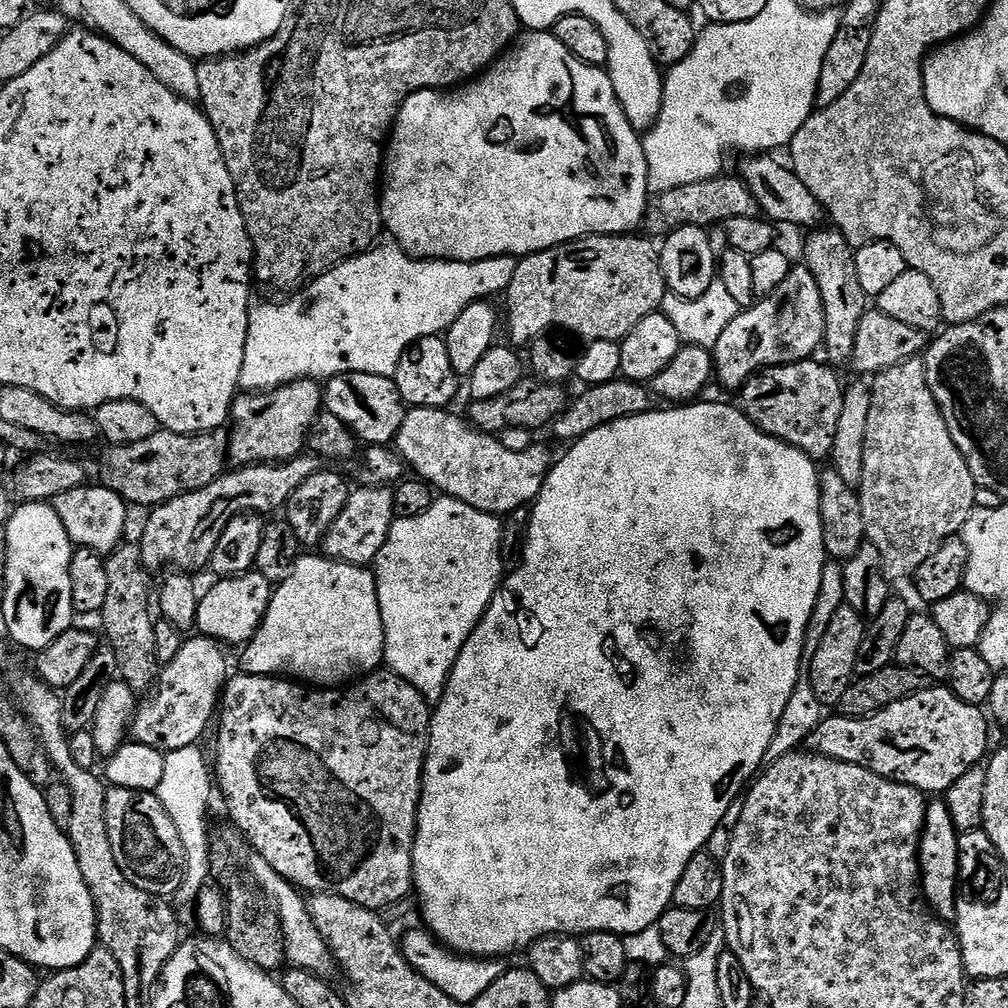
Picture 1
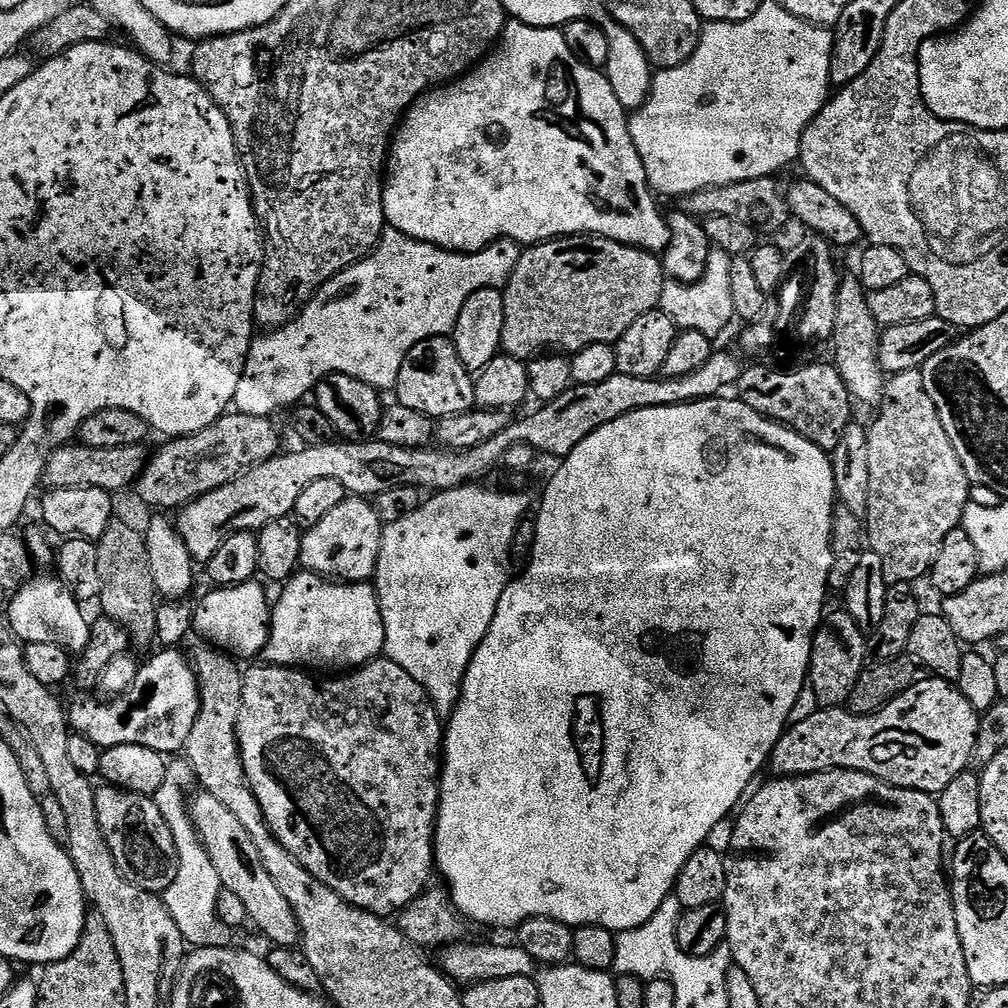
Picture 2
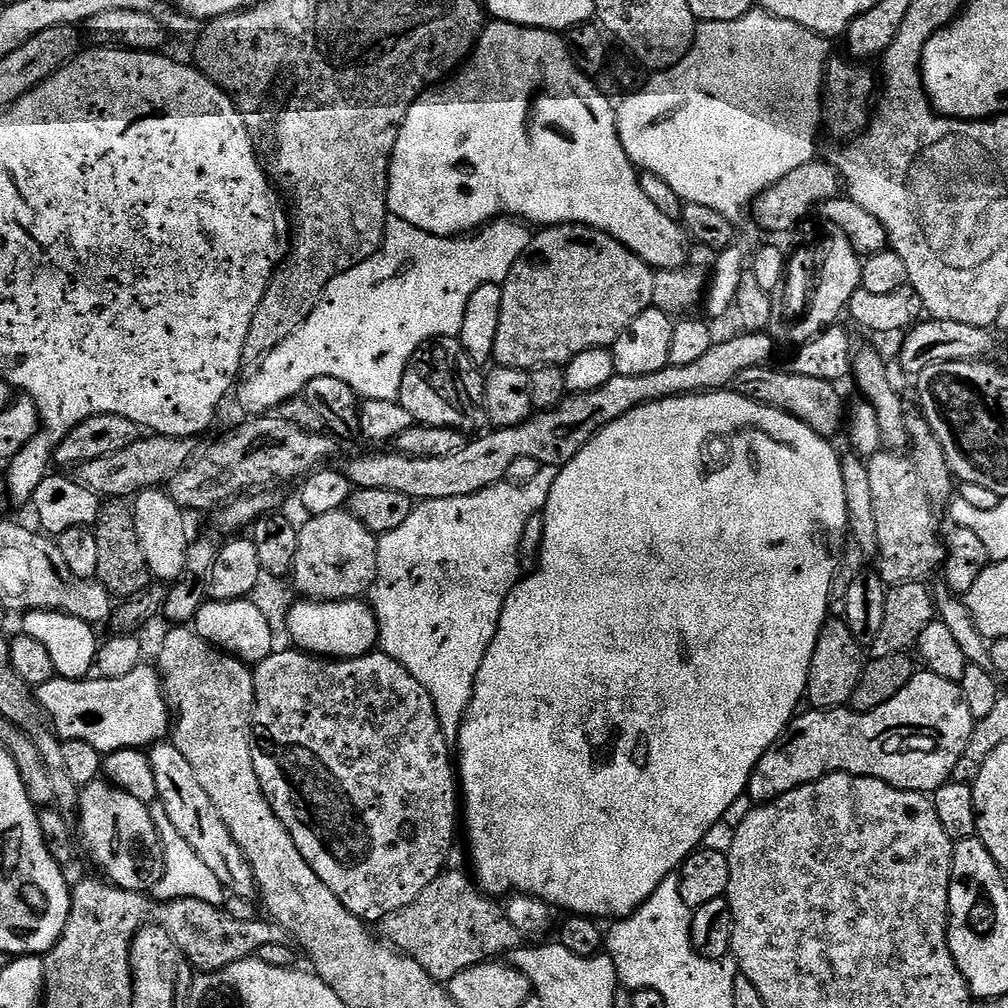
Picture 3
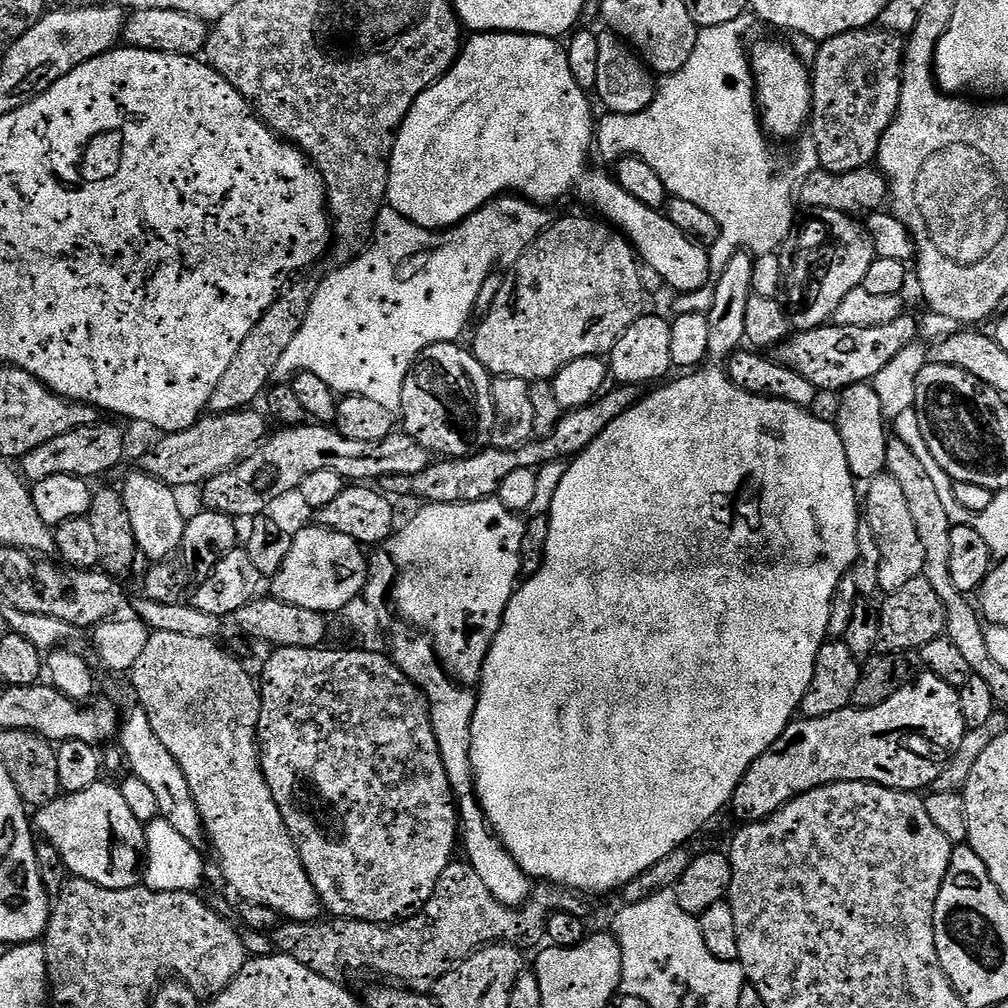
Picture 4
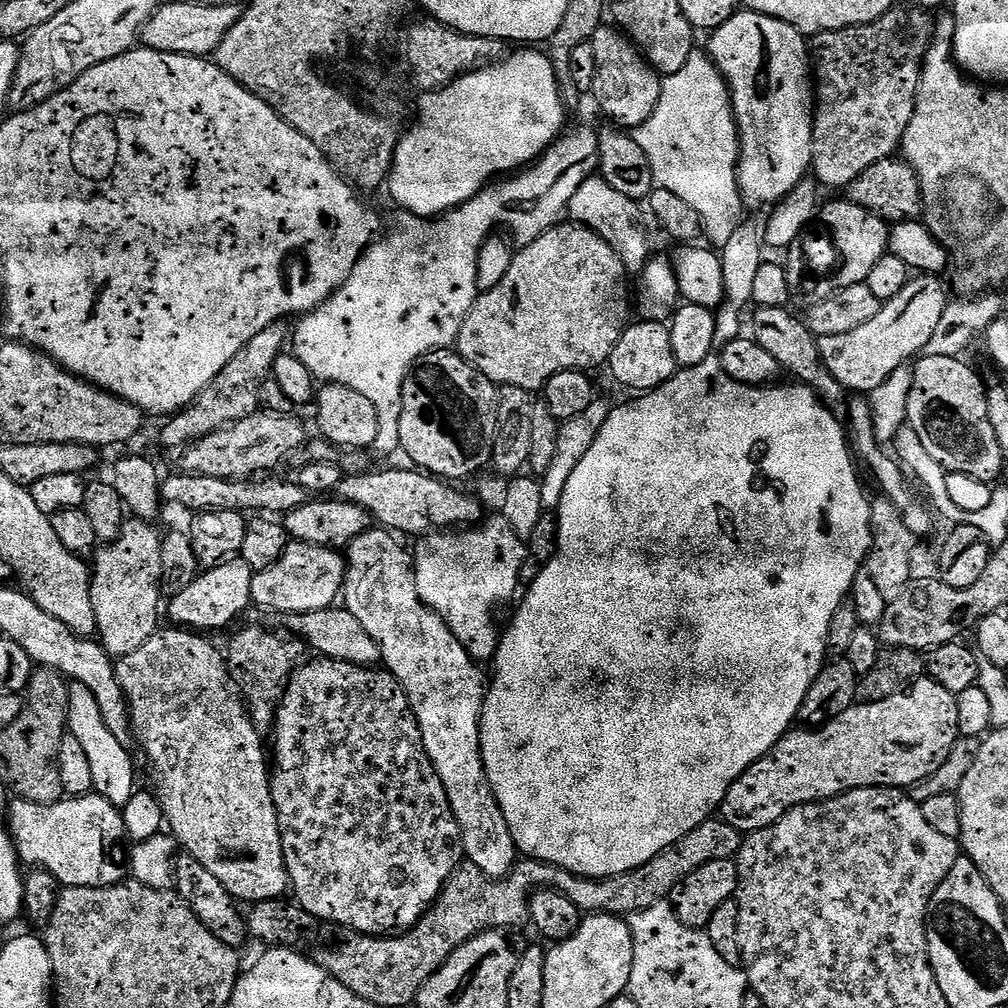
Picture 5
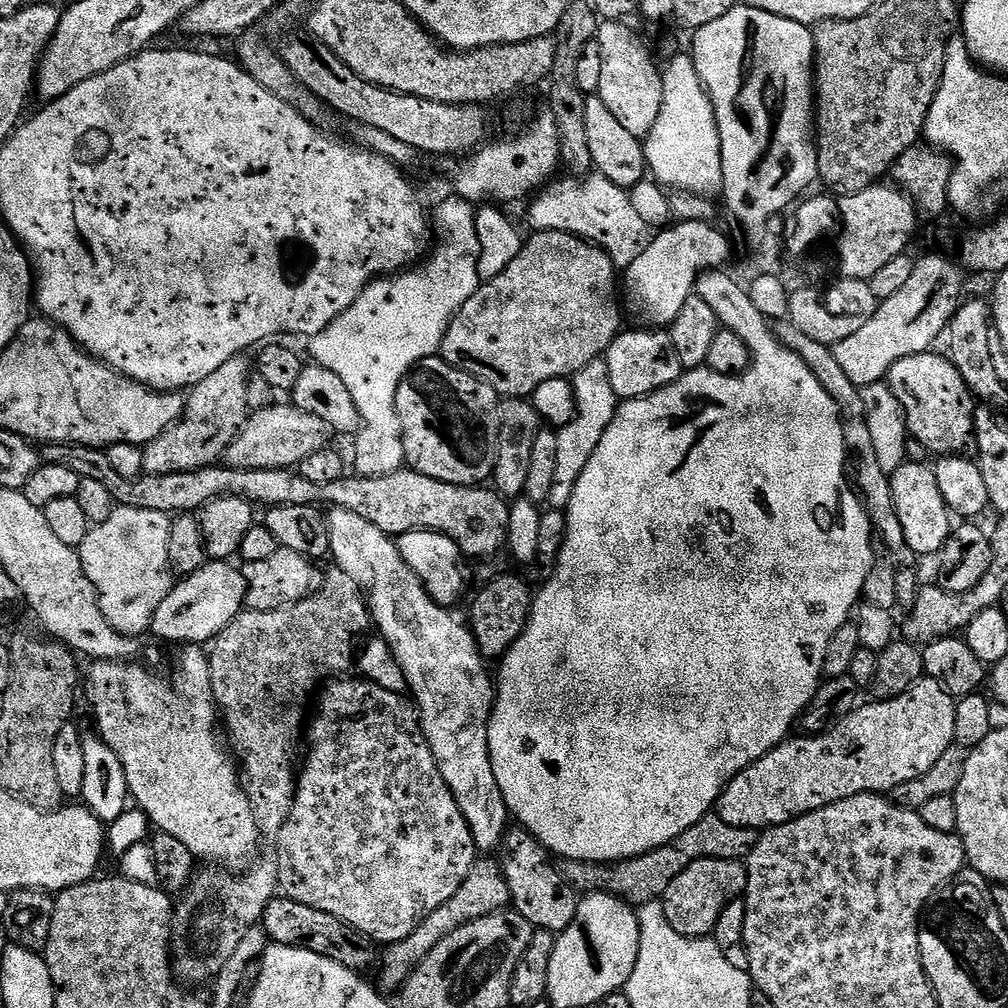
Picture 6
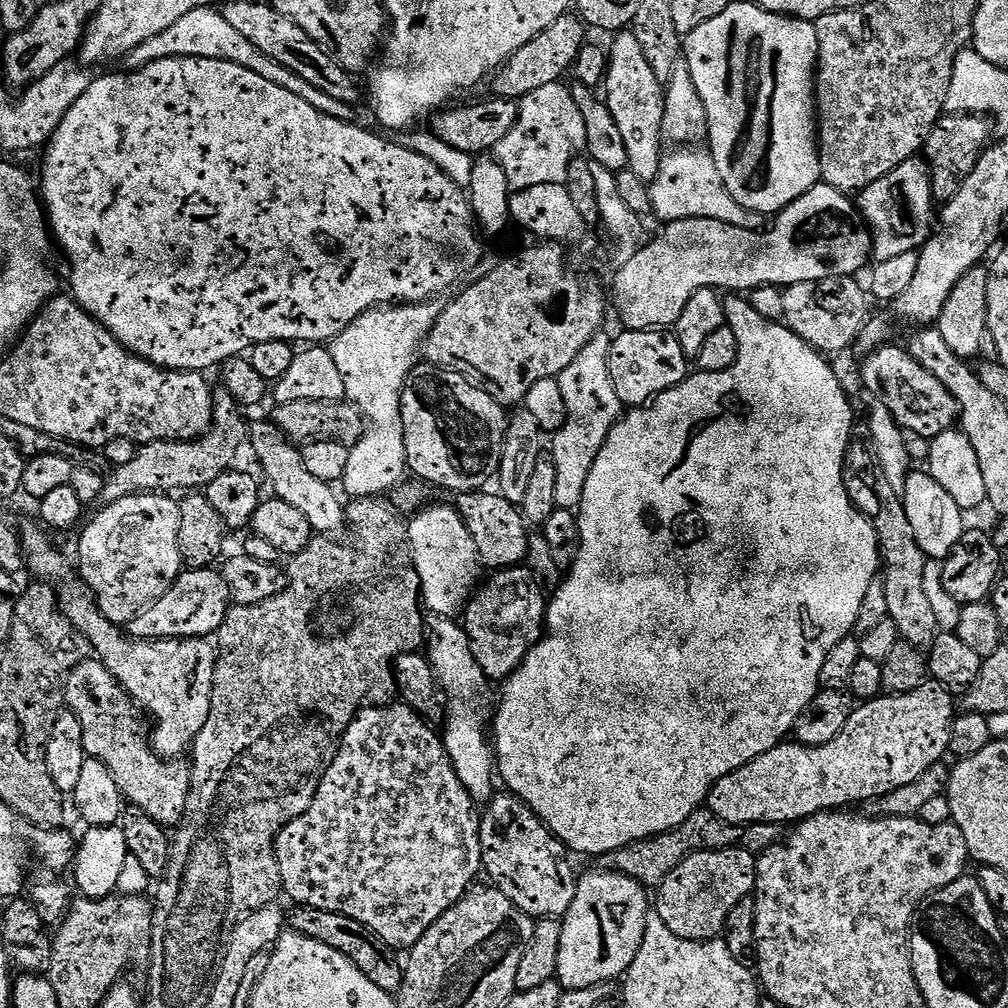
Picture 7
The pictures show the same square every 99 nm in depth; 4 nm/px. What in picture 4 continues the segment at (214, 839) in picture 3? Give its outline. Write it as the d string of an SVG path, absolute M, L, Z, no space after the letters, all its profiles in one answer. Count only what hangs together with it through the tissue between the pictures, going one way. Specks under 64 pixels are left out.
M132 702L128 709L123 709L123 720L118 732L119 747L126 757L127 767L131 775L142 778L146 786L154 793L154 799L158 802L160 811L159 819L170 822L174 826L177 836L186 838L186 842L200 846L205 843L204 820L200 817L200 810L194 800L194 794L190 792L190 782L186 780L186 774L182 772L182 766L174 760L174 754L162 744L162 738L154 734L150 726L150 718L146 710L139 703Z

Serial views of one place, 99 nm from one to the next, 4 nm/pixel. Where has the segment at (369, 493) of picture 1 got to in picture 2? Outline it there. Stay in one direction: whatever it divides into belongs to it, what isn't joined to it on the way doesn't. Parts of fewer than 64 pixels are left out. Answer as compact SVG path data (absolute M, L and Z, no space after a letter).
M345 495L344 500L322 518L322 522L311 525L303 533L300 563L307 571L333 582L363 584L371 581L376 574L380 539L385 527L371 499Z

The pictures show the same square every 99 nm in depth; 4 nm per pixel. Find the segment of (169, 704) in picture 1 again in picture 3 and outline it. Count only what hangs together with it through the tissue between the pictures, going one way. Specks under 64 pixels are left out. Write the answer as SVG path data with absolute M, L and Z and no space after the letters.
M144 662L130 670L130 674L121 676L70 680L57 675L50 682L42 682L42 686L35 688L34 695L41 713L50 721L51 727L61 741L86 742L101 754L127 748L148 750L153 744L161 743L170 732L170 709L168 697L164 695L164 681L155 667L147 668L147 663Z

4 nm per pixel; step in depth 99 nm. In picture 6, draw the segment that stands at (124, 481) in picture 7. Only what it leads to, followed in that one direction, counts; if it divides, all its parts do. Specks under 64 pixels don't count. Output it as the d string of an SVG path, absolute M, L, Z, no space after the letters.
M247 355L230 358L230 362L218 366L210 378L192 385L184 404L184 417L172 428L166 429L158 438L143 445L144 472L154 474L178 474L199 468L211 468L227 453L228 447L248 421L250 409L246 392L254 364Z

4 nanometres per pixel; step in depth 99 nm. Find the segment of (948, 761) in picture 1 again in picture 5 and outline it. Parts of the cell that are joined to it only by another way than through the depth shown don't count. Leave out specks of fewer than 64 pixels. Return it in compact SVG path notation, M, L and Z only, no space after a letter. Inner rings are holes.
M921 678L915 680L907 692L899 692L882 702L857 702L842 714L833 716L827 724L804 726L799 729L801 732L789 730L762 759L744 771L734 786L730 786L718 809L719 815L741 834L747 834L778 822L778 818L785 816L794 806L817 804L819 800L841 796L852 788L911 789L913 784L927 780L942 762L946 762L946 758L950 758L950 750L960 736L956 697L957 693L946 690L937 680ZM920 704L925 704L932 715L932 756L928 753L927 738L920 736L919 722L912 720Z

